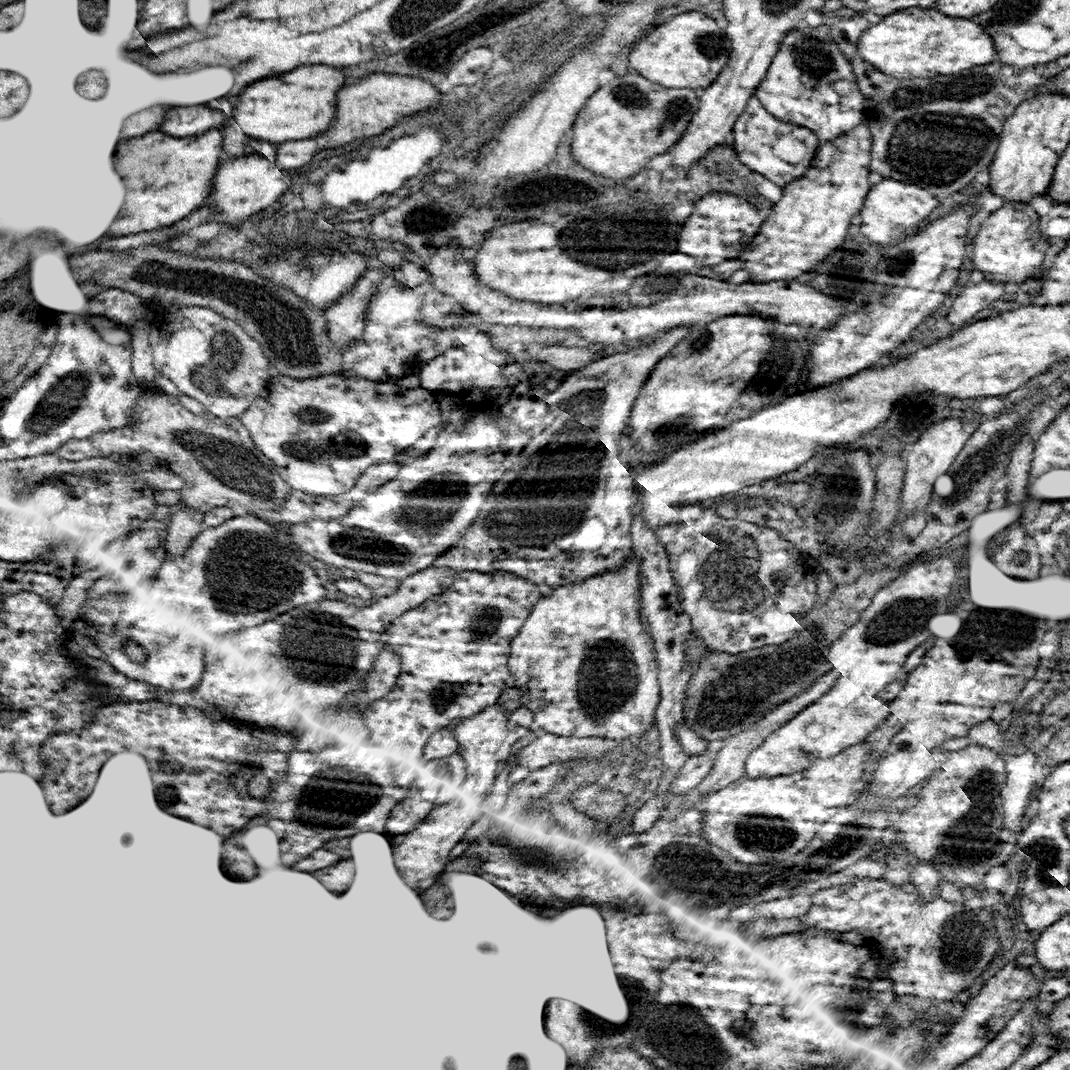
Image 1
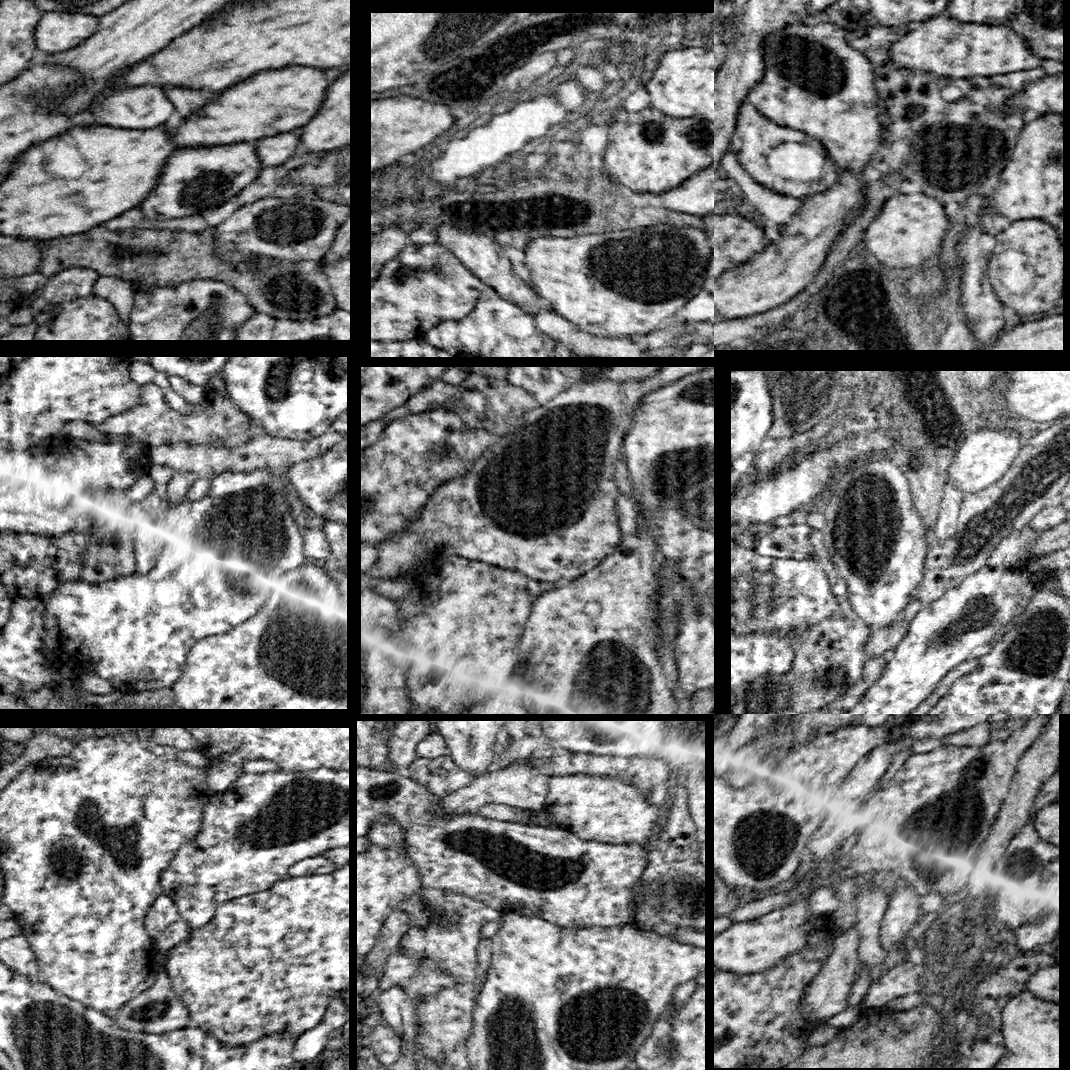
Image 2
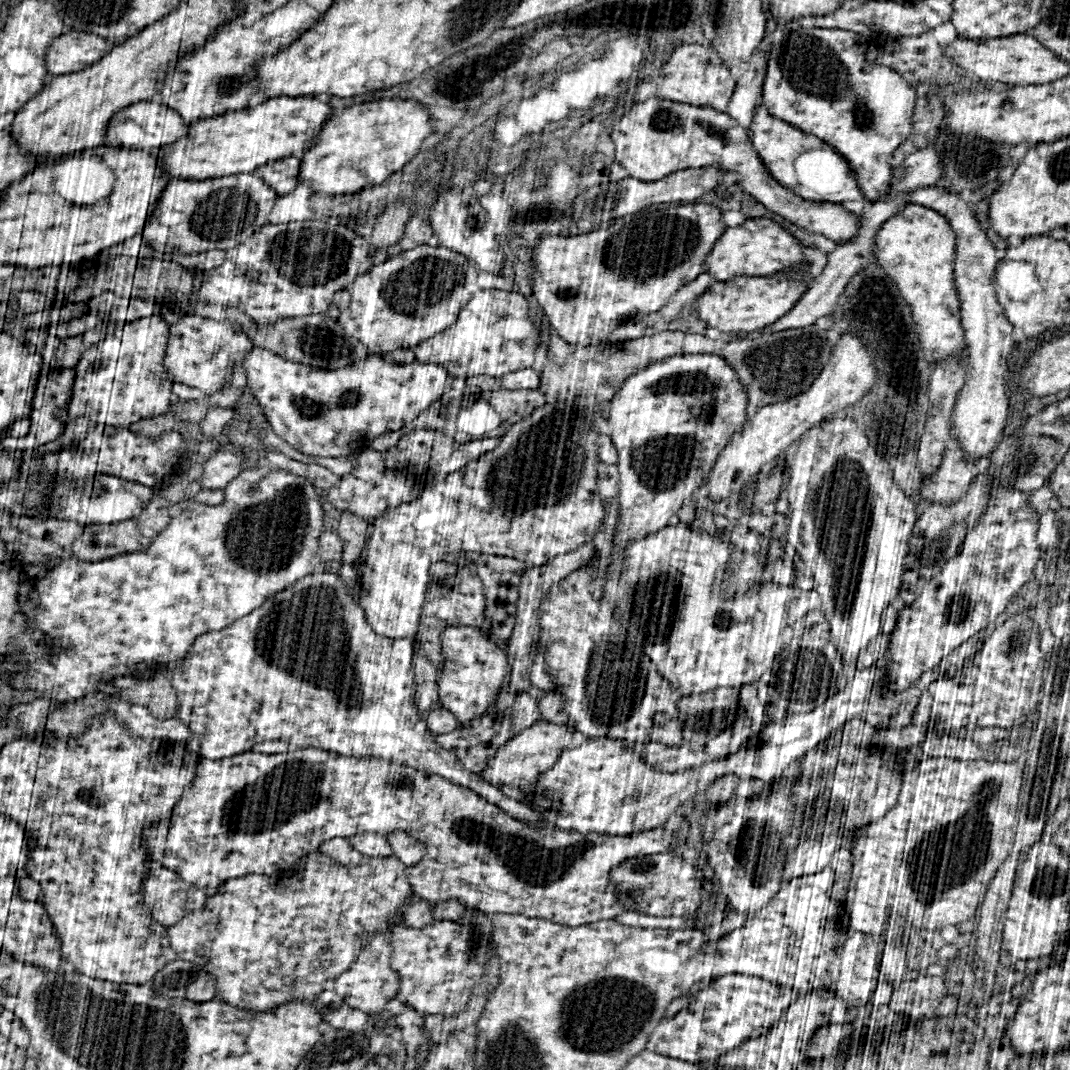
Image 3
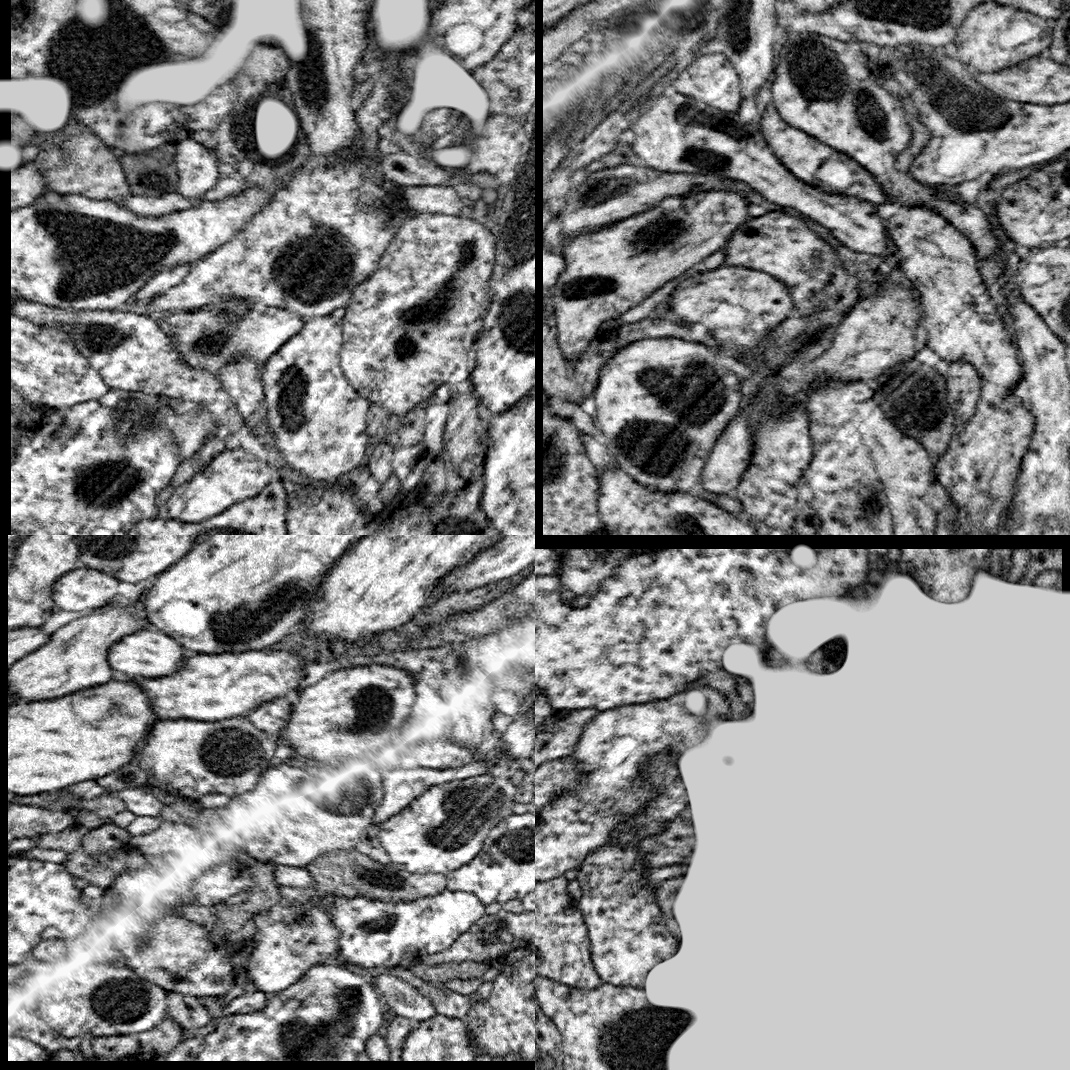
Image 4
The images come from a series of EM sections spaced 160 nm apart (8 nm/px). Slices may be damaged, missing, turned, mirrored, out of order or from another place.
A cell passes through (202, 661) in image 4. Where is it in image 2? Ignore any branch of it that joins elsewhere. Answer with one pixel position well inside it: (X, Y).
(273, 102)

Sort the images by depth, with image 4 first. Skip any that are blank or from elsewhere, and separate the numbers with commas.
4, 3, 2, 1

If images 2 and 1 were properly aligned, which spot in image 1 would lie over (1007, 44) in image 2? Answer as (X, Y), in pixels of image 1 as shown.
(988, 41)

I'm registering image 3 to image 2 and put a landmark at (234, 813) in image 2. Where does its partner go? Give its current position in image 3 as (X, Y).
(236, 785)

